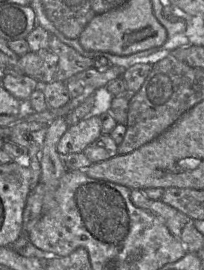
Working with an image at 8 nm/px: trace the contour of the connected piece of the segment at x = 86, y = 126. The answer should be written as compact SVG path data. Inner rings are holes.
M89 116L68 127L57 145L57 151L61 156L81 153L101 134L100 118Z

